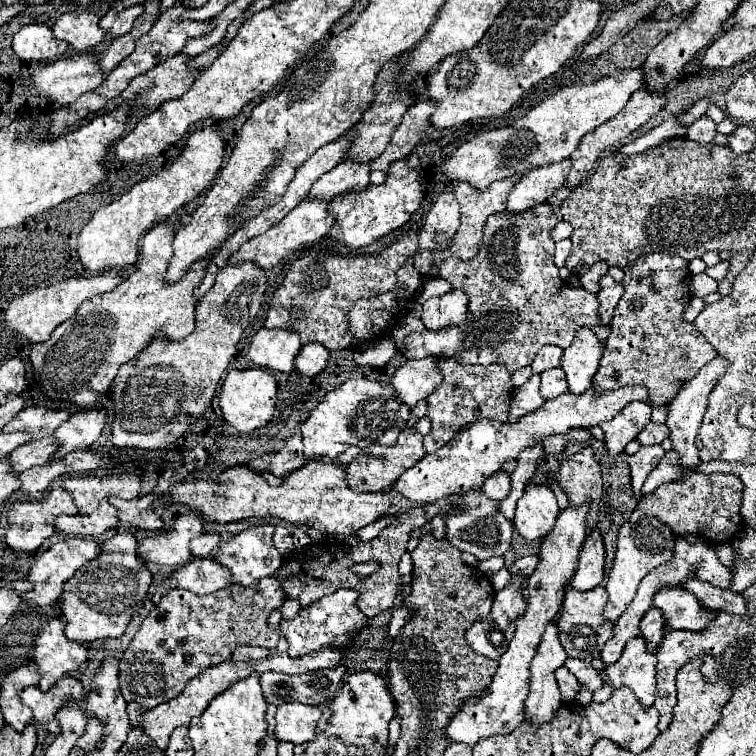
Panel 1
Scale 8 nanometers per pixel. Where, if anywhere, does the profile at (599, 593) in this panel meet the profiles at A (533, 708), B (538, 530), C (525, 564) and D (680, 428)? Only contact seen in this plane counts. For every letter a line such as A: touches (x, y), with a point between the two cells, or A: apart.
A: touches (558, 634)
B: apart
C: apart
D: apart

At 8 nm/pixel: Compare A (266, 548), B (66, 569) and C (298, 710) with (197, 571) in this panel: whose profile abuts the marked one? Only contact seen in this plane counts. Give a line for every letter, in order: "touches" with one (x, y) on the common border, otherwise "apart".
A: touches (224, 566)
B: apart
C: apart

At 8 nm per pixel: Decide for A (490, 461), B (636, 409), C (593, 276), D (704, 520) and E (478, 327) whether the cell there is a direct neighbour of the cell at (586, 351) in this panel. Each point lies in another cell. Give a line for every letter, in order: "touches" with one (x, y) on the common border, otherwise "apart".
A: touches (580, 393)
B: apart
C: apart
D: apart
E: touches (581, 328)

